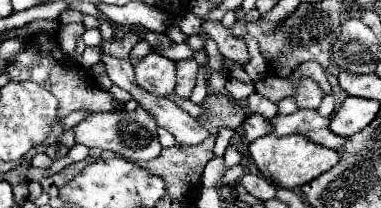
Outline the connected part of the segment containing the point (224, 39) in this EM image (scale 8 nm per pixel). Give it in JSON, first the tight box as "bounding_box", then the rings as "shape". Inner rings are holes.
{"bounding_box":[202,20,250,66],"shape":[[[214,20],[204,22],[202,28],[206,30],[206,34],[208,34],[210,38],[216,40],[218,50],[220,50],[220,54],[222,54],[224,58],[228,58],[228,60],[232,60],[234,64],[240,64],[240,66],[248,64],[250,56],[248,56],[246,44],[244,44],[242,38],[236,38],[236,36],[234,36],[232,28],[226,28],[222,22],[214,22]]]}

